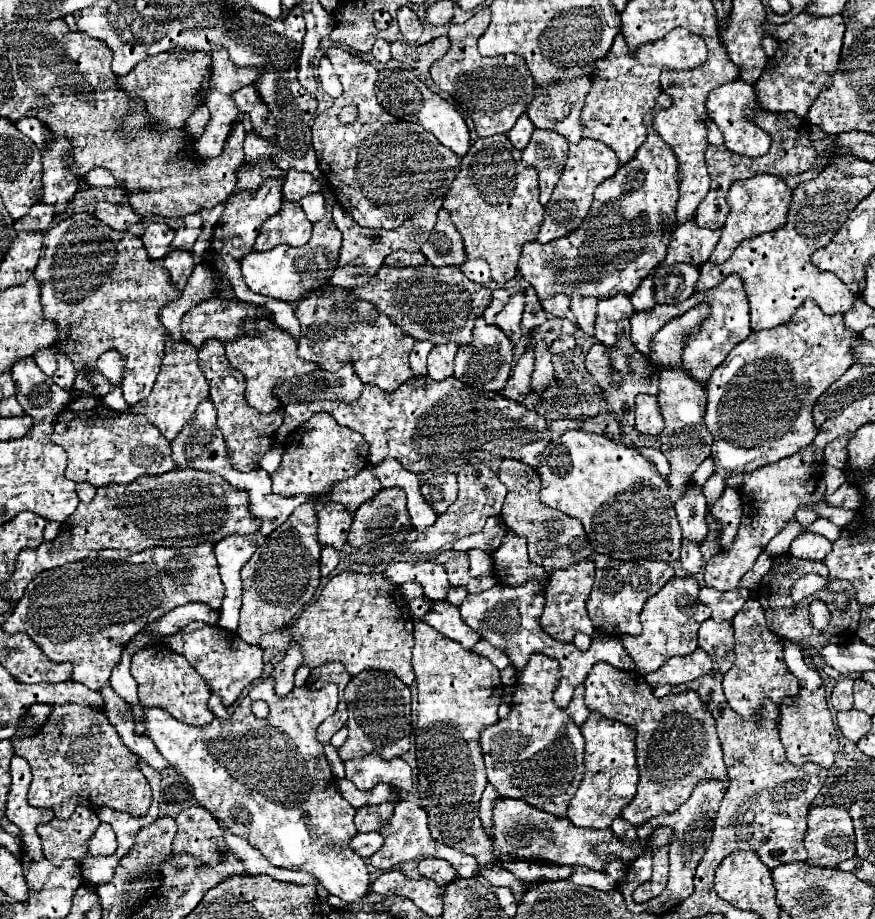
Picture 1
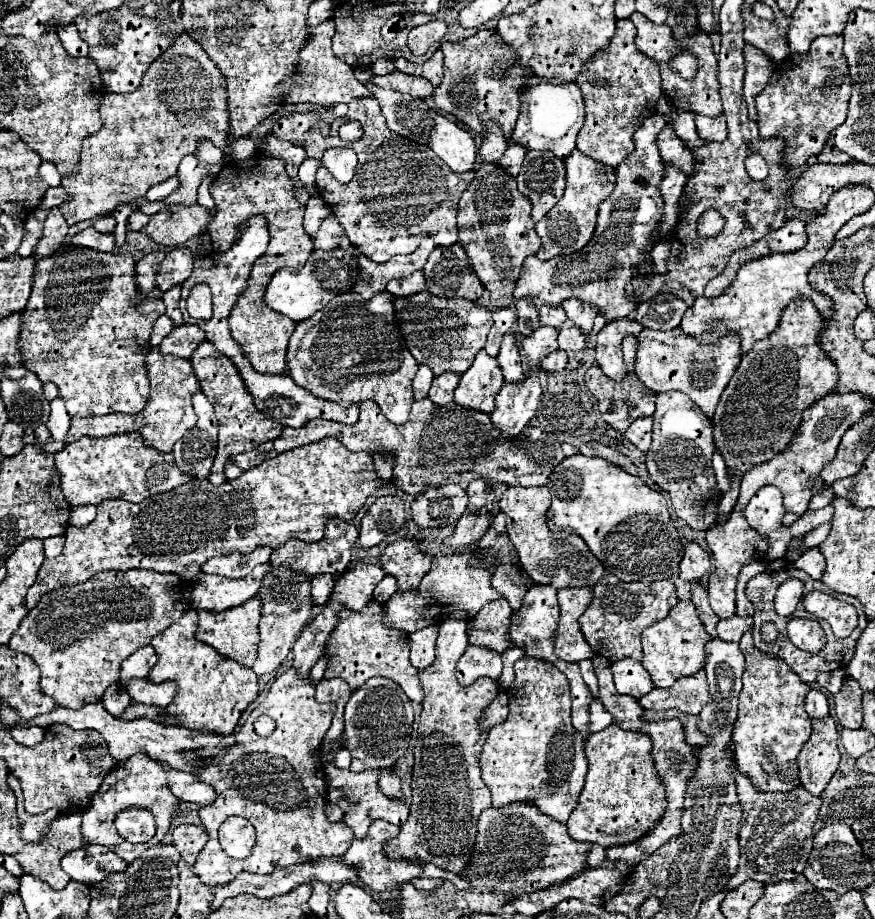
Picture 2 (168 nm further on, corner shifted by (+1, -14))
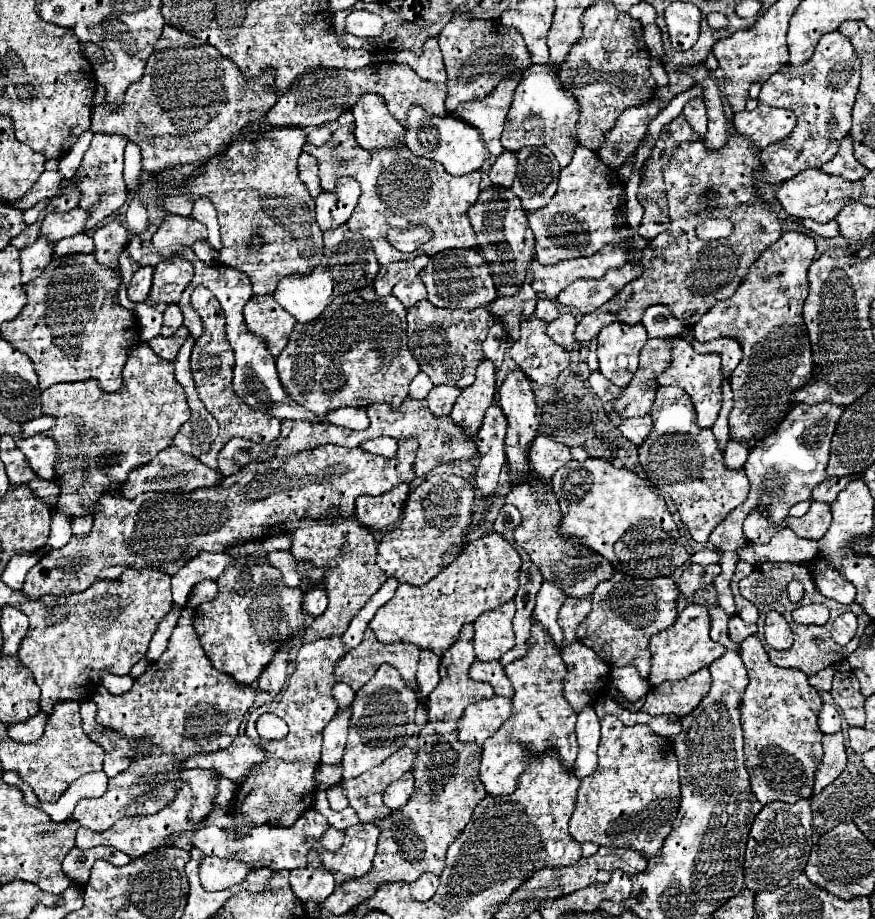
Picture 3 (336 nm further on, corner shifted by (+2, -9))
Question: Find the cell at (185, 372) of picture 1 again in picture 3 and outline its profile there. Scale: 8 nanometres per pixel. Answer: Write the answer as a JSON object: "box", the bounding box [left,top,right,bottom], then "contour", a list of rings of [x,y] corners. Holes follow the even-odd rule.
{"box":[42,343,190,517],"contour":[[[142,343],[138,349],[134,349],[134,355],[130,355],[130,359],[126,361],[122,377],[122,391],[114,395],[104,393],[100,387],[96,387],[94,379],[76,383],[56,383],[42,391],[42,411],[58,419],[56,425],[46,431],[46,435],[50,435],[60,447],[60,455],[56,461],[56,483],[60,485],[58,509],[68,517],[82,515],[84,509],[94,511],[94,505],[102,493],[122,485],[122,481],[128,477],[128,471],[148,463],[158,451],[172,445],[172,439],[178,429],[186,423],[186,419],[190,419],[186,395],[182,391],[182,385],[174,377],[174,361],[160,359],[148,347],[148,343]]]}

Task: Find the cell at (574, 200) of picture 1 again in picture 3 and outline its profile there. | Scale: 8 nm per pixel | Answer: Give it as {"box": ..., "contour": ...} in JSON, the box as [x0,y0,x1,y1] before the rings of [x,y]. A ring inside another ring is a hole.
{"box":[528,145,626,265],"contour":[[[578,145],[570,165],[560,171],[560,185],[552,201],[528,215],[530,229],[536,237],[536,259],[544,265],[574,259],[582,255],[592,255],[600,251],[606,243],[614,243],[614,227],[622,227],[624,221],[618,221],[614,211],[626,201],[624,185],[618,181],[616,169],[608,167],[598,153]]]}

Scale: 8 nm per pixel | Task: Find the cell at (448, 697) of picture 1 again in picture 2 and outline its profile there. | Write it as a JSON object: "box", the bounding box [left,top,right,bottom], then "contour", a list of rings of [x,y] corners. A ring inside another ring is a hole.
{"box":[383,620,499,872],"contour":[[[443,620],[437,638],[435,662],[419,672],[425,690],[423,712],[419,720],[419,736],[415,744],[415,766],[411,782],[409,820],[401,826],[393,840],[383,844],[385,856],[401,860],[411,858],[415,864],[435,864],[449,872],[463,872],[473,852],[479,814],[491,806],[489,788],[481,780],[479,756],[485,734],[477,728],[483,708],[499,694],[499,686],[491,678],[479,678],[471,686],[459,686],[455,664],[467,650],[467,622]]]}

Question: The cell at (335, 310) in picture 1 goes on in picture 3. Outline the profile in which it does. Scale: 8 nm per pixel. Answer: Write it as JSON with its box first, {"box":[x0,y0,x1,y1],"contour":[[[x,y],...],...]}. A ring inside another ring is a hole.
{"box":[276,287,420,419],"contour":[[[372,287],[340,295],[324,309],[324,313],[310,323],[296,323],[288,345],[276,359],[278,375],[286,393],[292,395],[306,409],[314,411],[318,419],[338,407],[366,407],[372,403],[388,403],[400,409],[408,397],[408,385],[420,371],[416,359],[410,355],[406,337],[406,307],[394,297],[378,297]]]}

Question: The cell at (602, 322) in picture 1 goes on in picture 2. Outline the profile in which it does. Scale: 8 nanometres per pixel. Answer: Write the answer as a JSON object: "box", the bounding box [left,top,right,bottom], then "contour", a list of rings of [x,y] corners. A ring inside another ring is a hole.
{"box":[597,320,643,382],"contour":[[[615,320],[607,324],[599,334],[597,334],[597,364],[603,370],[605,376],[609,376],[615,382],[621,382],[627,376],[625,362],[623,362],[623,352],[621,352],[621,342],[629,334],[639,334],[643,326],[633,320]]]}

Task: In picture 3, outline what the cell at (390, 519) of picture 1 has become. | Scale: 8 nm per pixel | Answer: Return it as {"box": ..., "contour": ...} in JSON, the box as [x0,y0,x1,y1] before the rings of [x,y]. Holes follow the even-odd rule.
{"box":[356,483,408,531],"contour":[[[402,483],[384,495],[362,497],[356,503],[356,519],[372,531],[384,531],[400,521],[406,495],[408,485]]]}

